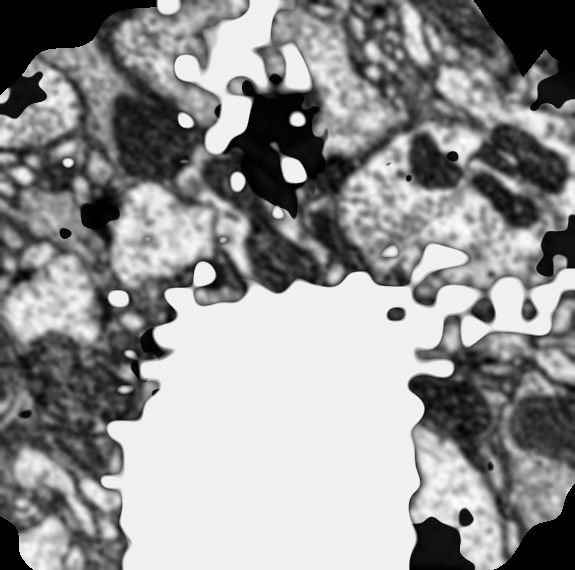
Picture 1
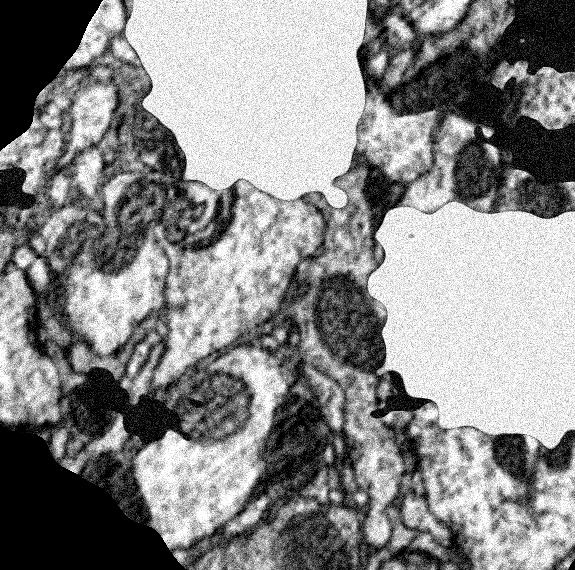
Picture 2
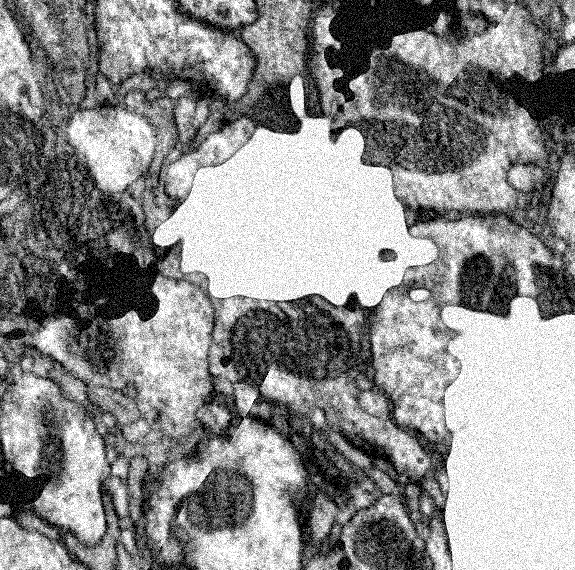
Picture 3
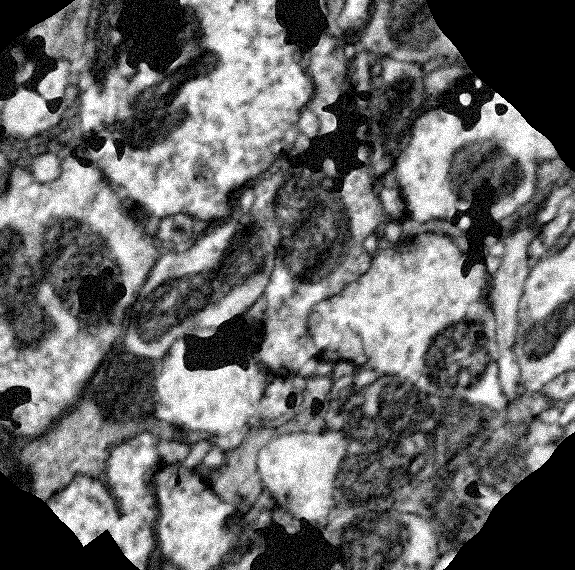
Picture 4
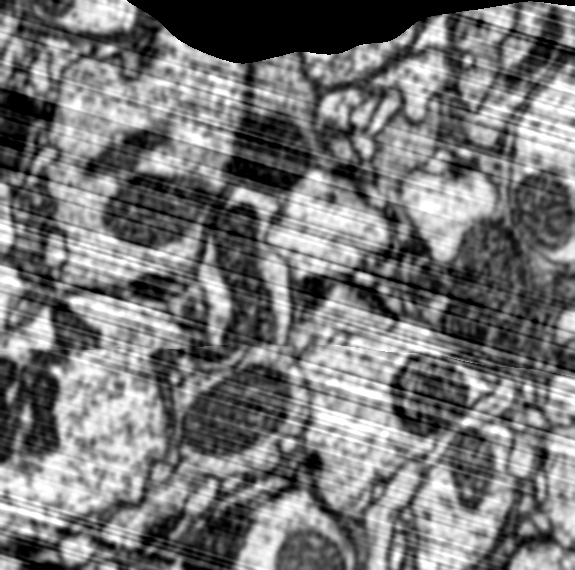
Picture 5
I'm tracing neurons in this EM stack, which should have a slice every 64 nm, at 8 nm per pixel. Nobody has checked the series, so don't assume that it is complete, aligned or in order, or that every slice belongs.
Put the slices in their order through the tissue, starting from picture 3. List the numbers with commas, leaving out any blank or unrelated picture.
3, 4, 5, 1, 2

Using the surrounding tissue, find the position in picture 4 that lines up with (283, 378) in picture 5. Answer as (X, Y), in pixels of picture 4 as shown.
(317, 277)

